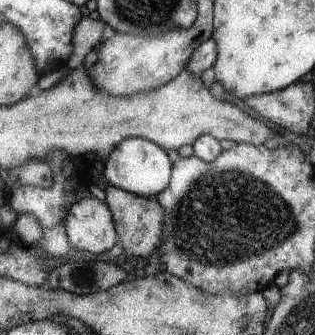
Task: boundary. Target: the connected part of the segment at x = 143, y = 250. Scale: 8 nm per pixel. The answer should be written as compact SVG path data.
M113 185L106 189L106 203L113 213L114 223L117 225L120 244L127 260L135 263L138 258L148 261L157 251L163 241L163 211L155 198L133 195Z

